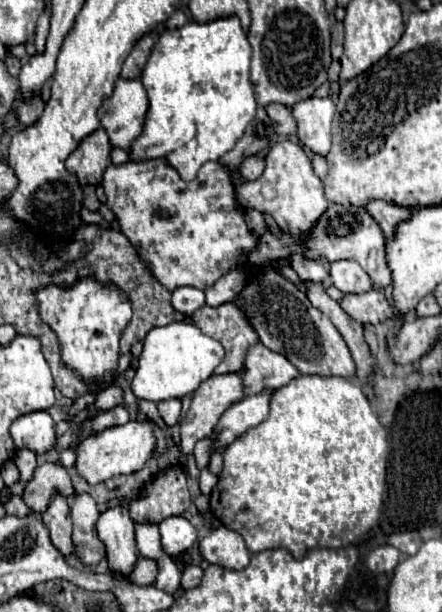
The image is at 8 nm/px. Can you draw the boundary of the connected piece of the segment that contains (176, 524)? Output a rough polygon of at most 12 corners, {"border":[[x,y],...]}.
{"border":[[184,517],[164,519],[162,549],[170,557],[196,543],[196,529]]}

